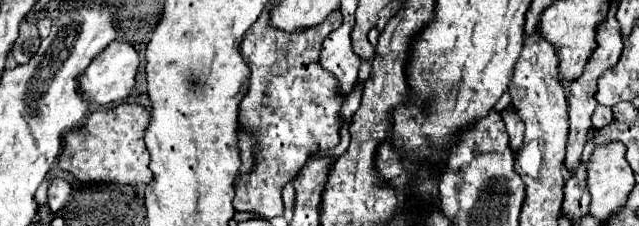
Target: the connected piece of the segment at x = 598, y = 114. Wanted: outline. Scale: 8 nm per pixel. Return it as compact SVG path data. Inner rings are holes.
M597 105L595 113L593 113L593 125L595 125L597 129L601 129L601 127L607 127L611 121L613 121L613 111L611 111L611 107Z

